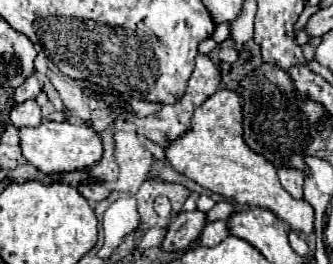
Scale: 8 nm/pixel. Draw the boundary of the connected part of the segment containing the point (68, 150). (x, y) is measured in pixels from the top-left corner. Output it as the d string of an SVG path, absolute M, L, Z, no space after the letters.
M45 122L35 128L21 128L19 134L21 134L23 156L43 174L67 174L67 172L87 170L95 166L103 156L101 138L89 124Z

